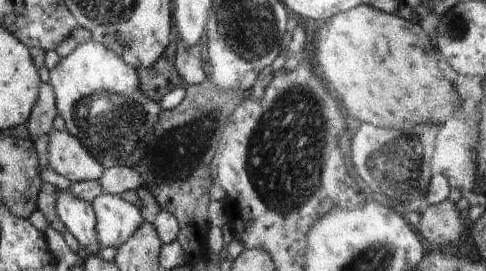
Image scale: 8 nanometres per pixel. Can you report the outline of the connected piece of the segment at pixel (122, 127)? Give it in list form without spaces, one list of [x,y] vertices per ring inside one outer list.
[[[90,40],[89,42],[84,42],[84,44],[78,44],[78,47],[70,55],[60,60],[56,68],[50,72],[50,85],[53,87],[55,95],[57,114],[60,114],[62,119],[64,119],[67,132],[74,135],[75,138],[83,144],[83,147],[86,148],[86,150],[90,152],[90,154],[94,156],[105,169],[110,169],[111,167],[127,167],[132,169],[140,160],[142,160],[142,156],[146,154],[146,149],[148,148],[146,144],[148,144],[148,142],[152,144],[152,140],[148,140],[148,138],[152,136],[154,124],[158,122],[156,114],[160,114],[161,107],[158,102],[150,100],[150,98],[146,97],[139,89],[139,77],[137,70],[134,67],[129,66],[119,55],[116,55],[111,49],[104,47],[102,43]]]

